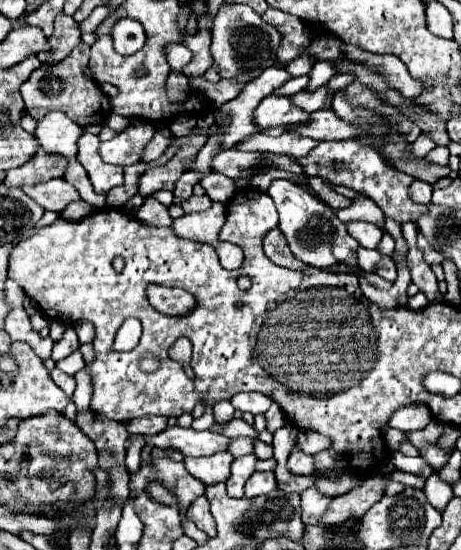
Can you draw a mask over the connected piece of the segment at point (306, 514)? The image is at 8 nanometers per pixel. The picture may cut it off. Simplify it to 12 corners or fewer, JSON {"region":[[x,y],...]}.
{"region":[[315,487],[301,493],[301,519],[317,525],[331,497]]}

